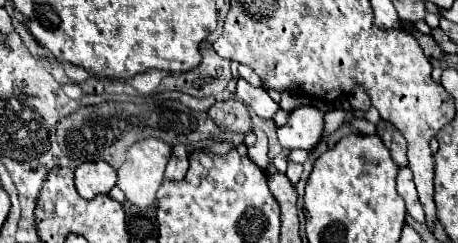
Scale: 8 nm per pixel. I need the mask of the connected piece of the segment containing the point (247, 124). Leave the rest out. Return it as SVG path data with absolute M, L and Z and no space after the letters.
M235 98L215 102L209 108L209 116L221 130L239 132L239 134L249 134L253 130L247 106L241 100L235 100Z

